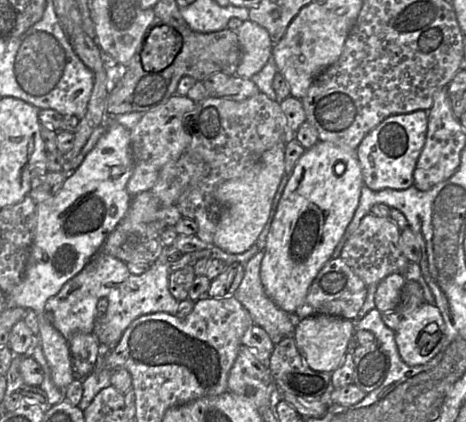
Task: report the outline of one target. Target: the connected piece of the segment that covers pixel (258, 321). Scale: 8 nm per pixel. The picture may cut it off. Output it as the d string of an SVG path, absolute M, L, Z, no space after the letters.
M259 250L244 264L244 276L234 296L250 313L253 324L262 327L267 332L274 345L276 345L283 338L293 336L296 319L295 314L285 312L267 296L260 278L260 268L263 257L264 250Z

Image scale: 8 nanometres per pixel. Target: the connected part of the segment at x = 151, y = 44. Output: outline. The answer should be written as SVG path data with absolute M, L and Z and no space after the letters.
M154 27L146 36L140 53L144 70L158 73L172 64L182 47L182 36L173 27Z

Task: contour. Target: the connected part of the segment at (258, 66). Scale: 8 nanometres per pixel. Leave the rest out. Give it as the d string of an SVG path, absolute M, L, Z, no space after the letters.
M249 19L243 21L237 35L241 46L241 59L236 75L250 79L266 65L274 44L268 31Z

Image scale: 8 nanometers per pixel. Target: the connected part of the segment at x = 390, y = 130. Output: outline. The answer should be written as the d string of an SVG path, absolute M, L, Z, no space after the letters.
M416 110L386 117L362 139L356 155L362 168L364 185L373 191L405 190L414 184L414 170L425 145L428 111Z

